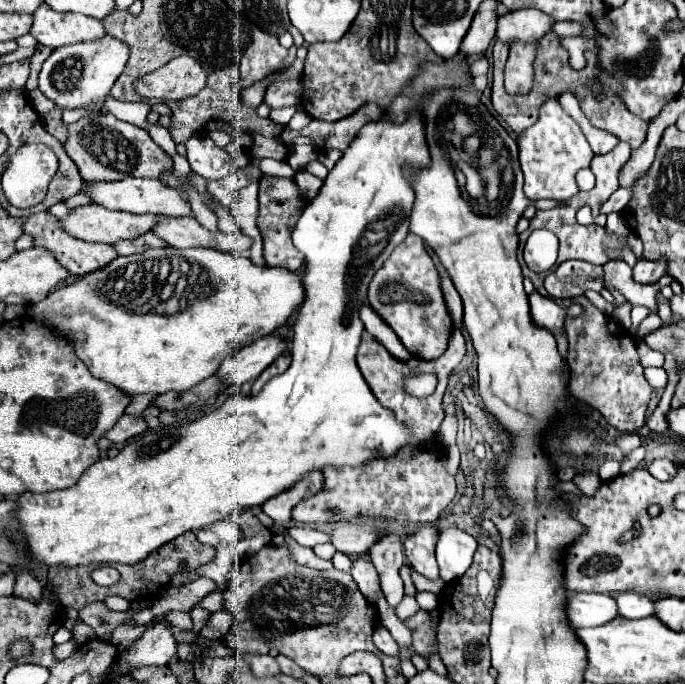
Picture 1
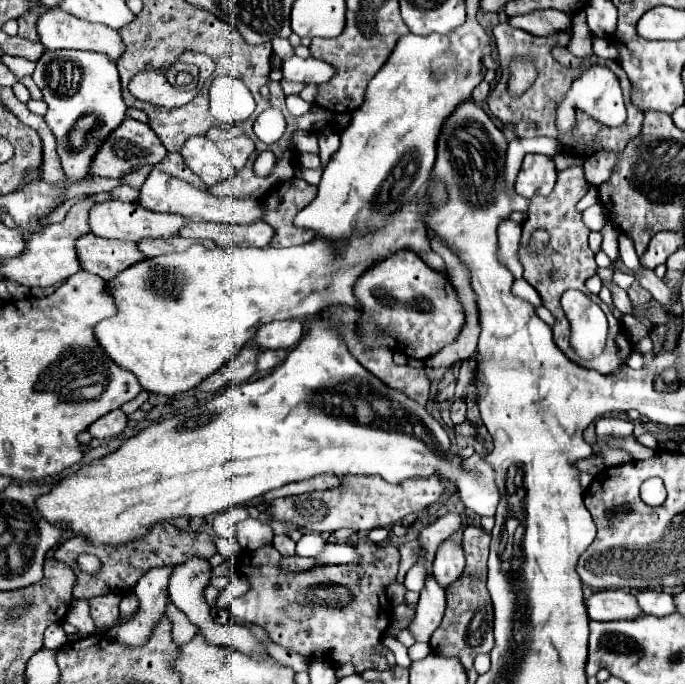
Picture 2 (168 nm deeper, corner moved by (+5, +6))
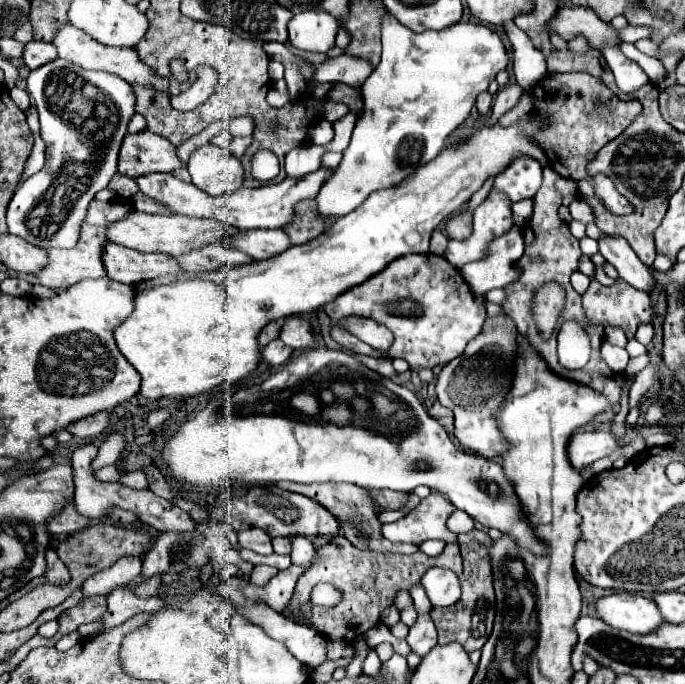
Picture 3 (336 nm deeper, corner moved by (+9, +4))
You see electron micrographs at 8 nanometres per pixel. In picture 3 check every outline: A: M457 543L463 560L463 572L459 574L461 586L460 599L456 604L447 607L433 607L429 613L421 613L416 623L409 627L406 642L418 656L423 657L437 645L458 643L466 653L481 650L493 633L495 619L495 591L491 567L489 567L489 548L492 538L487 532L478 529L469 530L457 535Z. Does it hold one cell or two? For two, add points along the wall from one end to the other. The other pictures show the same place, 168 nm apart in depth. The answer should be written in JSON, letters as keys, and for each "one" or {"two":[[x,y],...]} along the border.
{"A":{"two":[[430,612],[430,617],[436,629],[437,644]]}}

